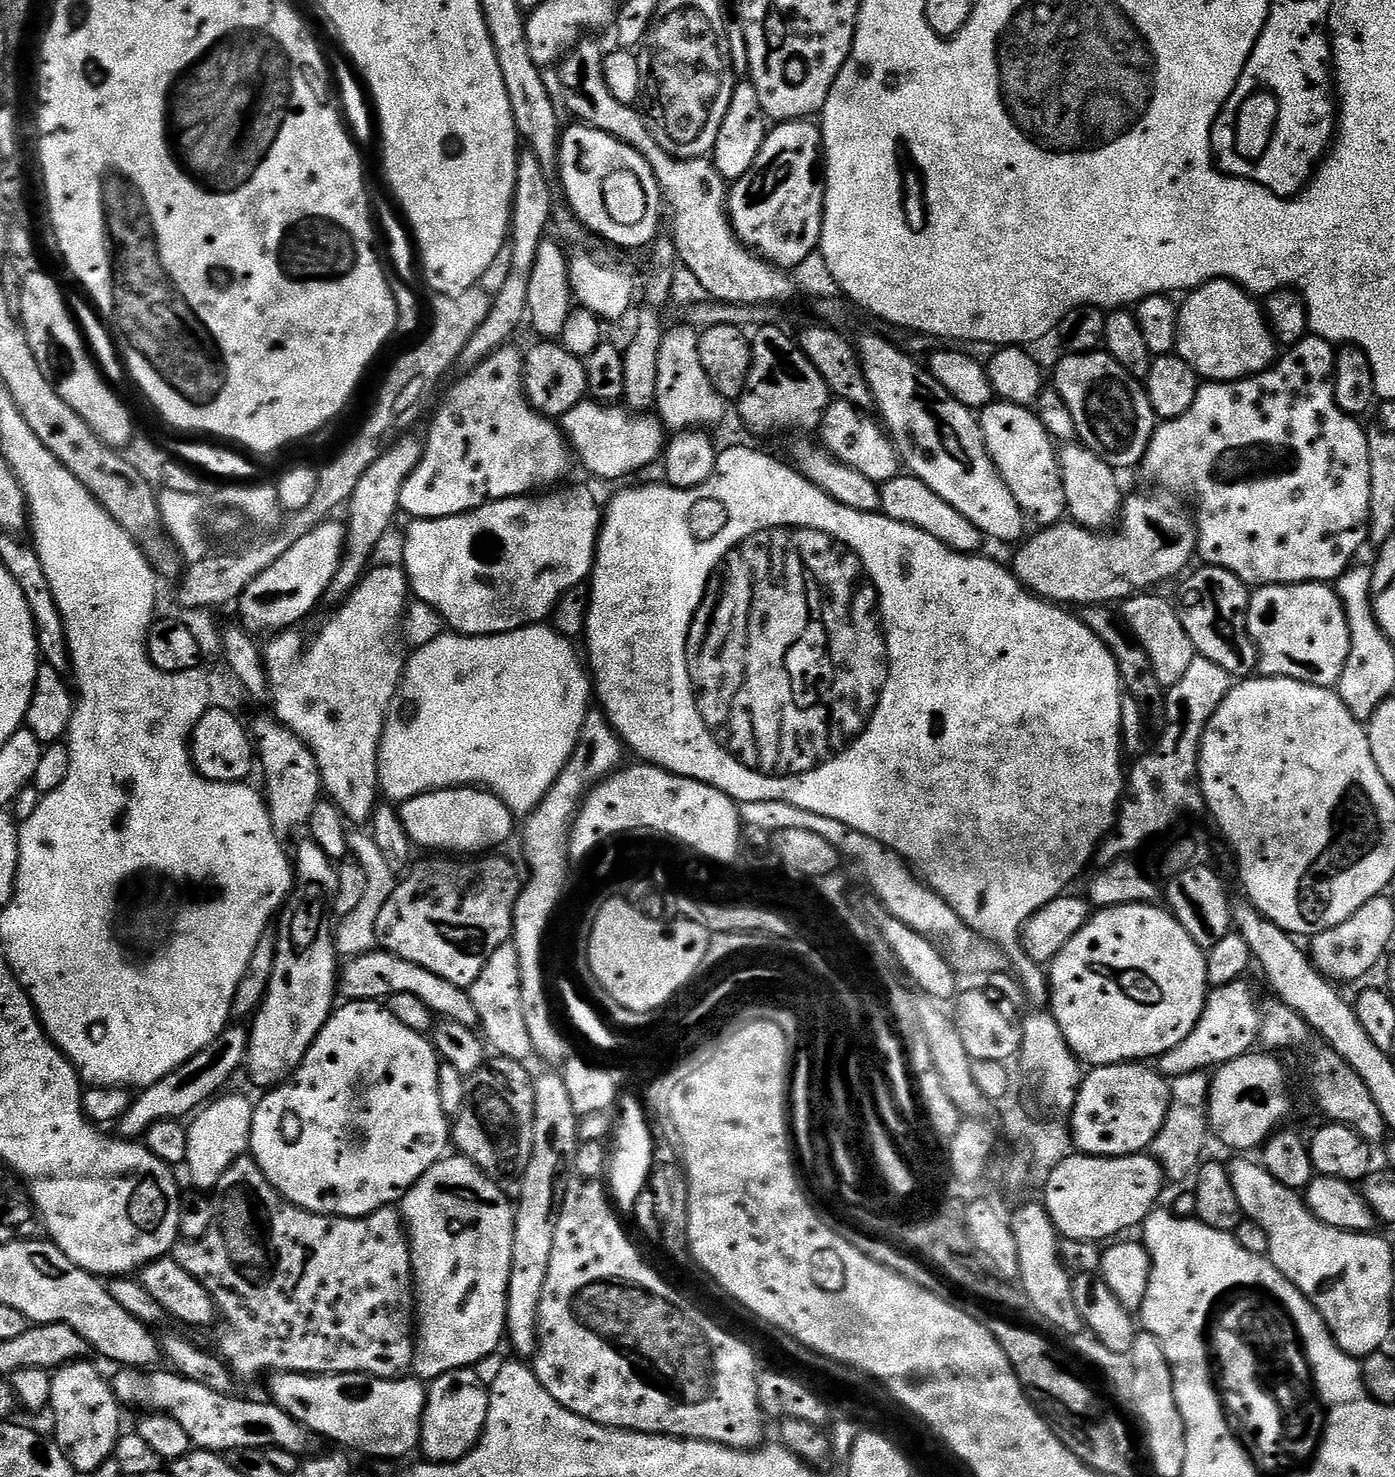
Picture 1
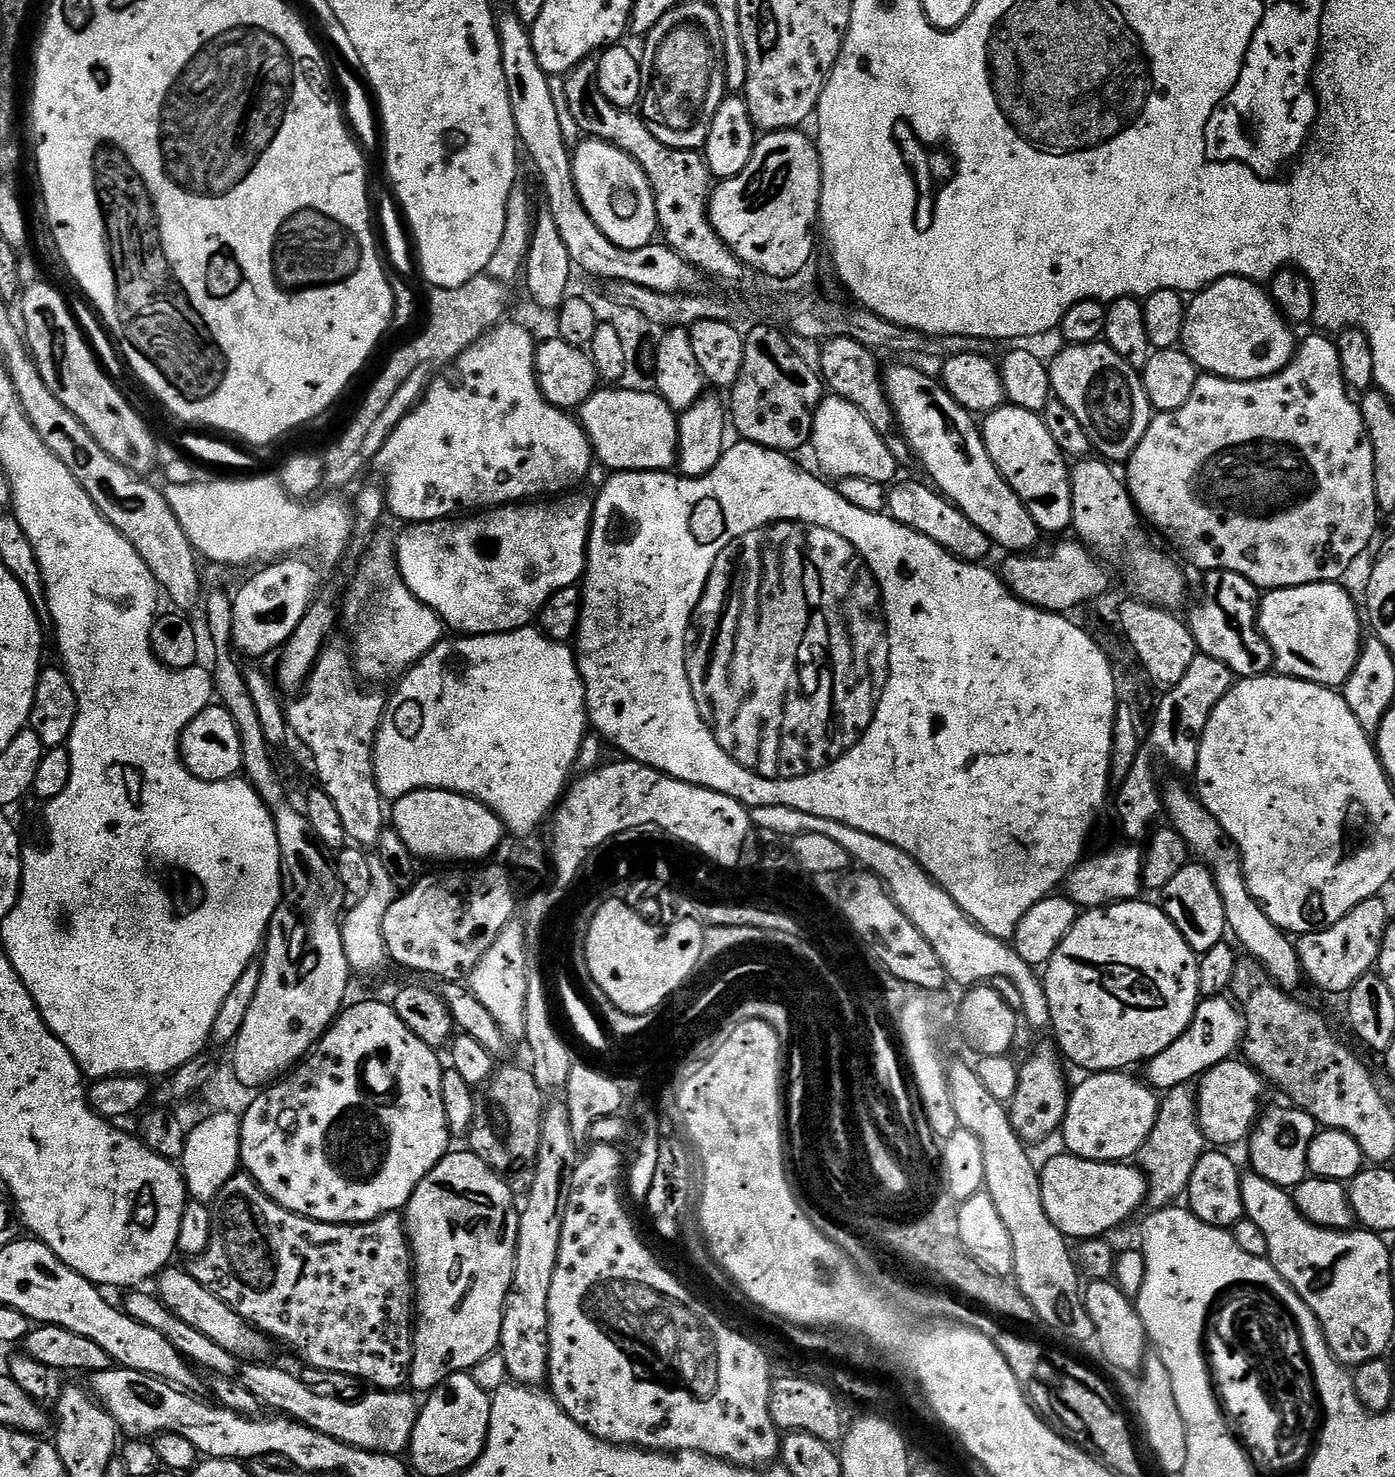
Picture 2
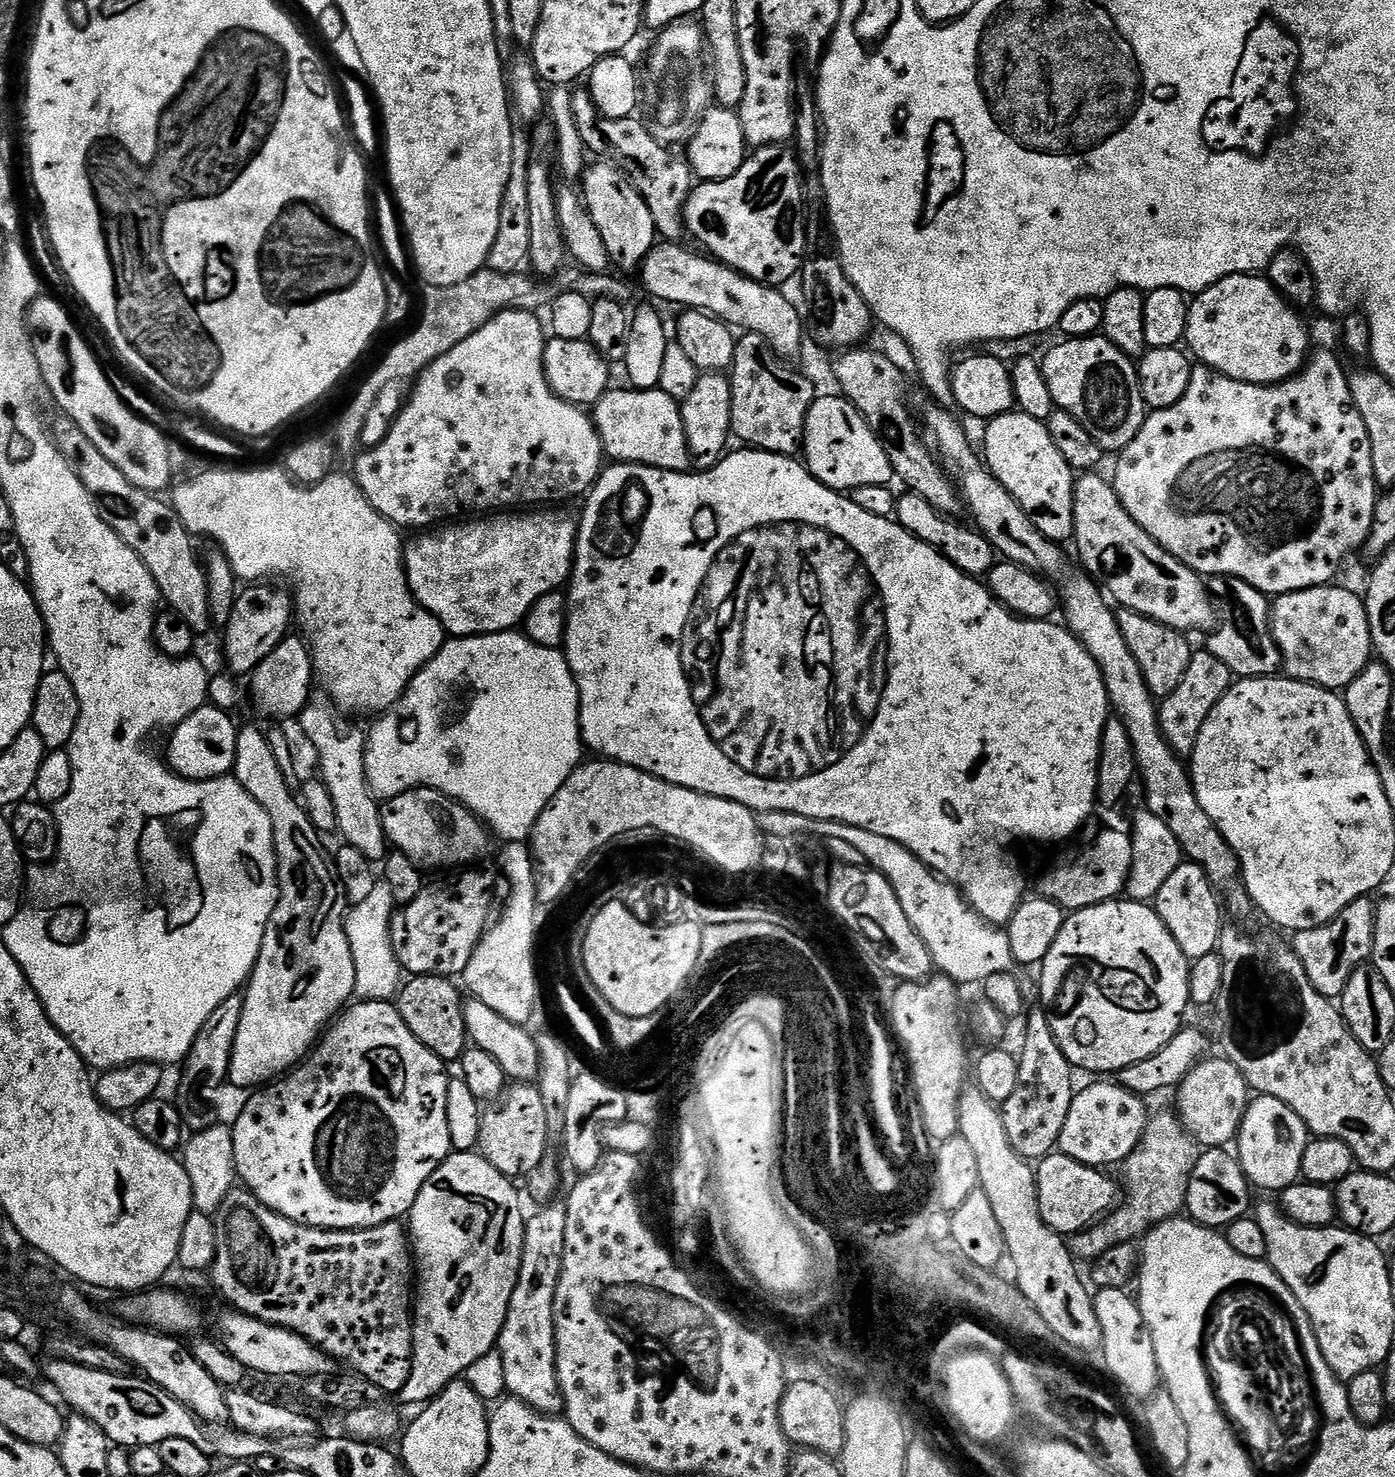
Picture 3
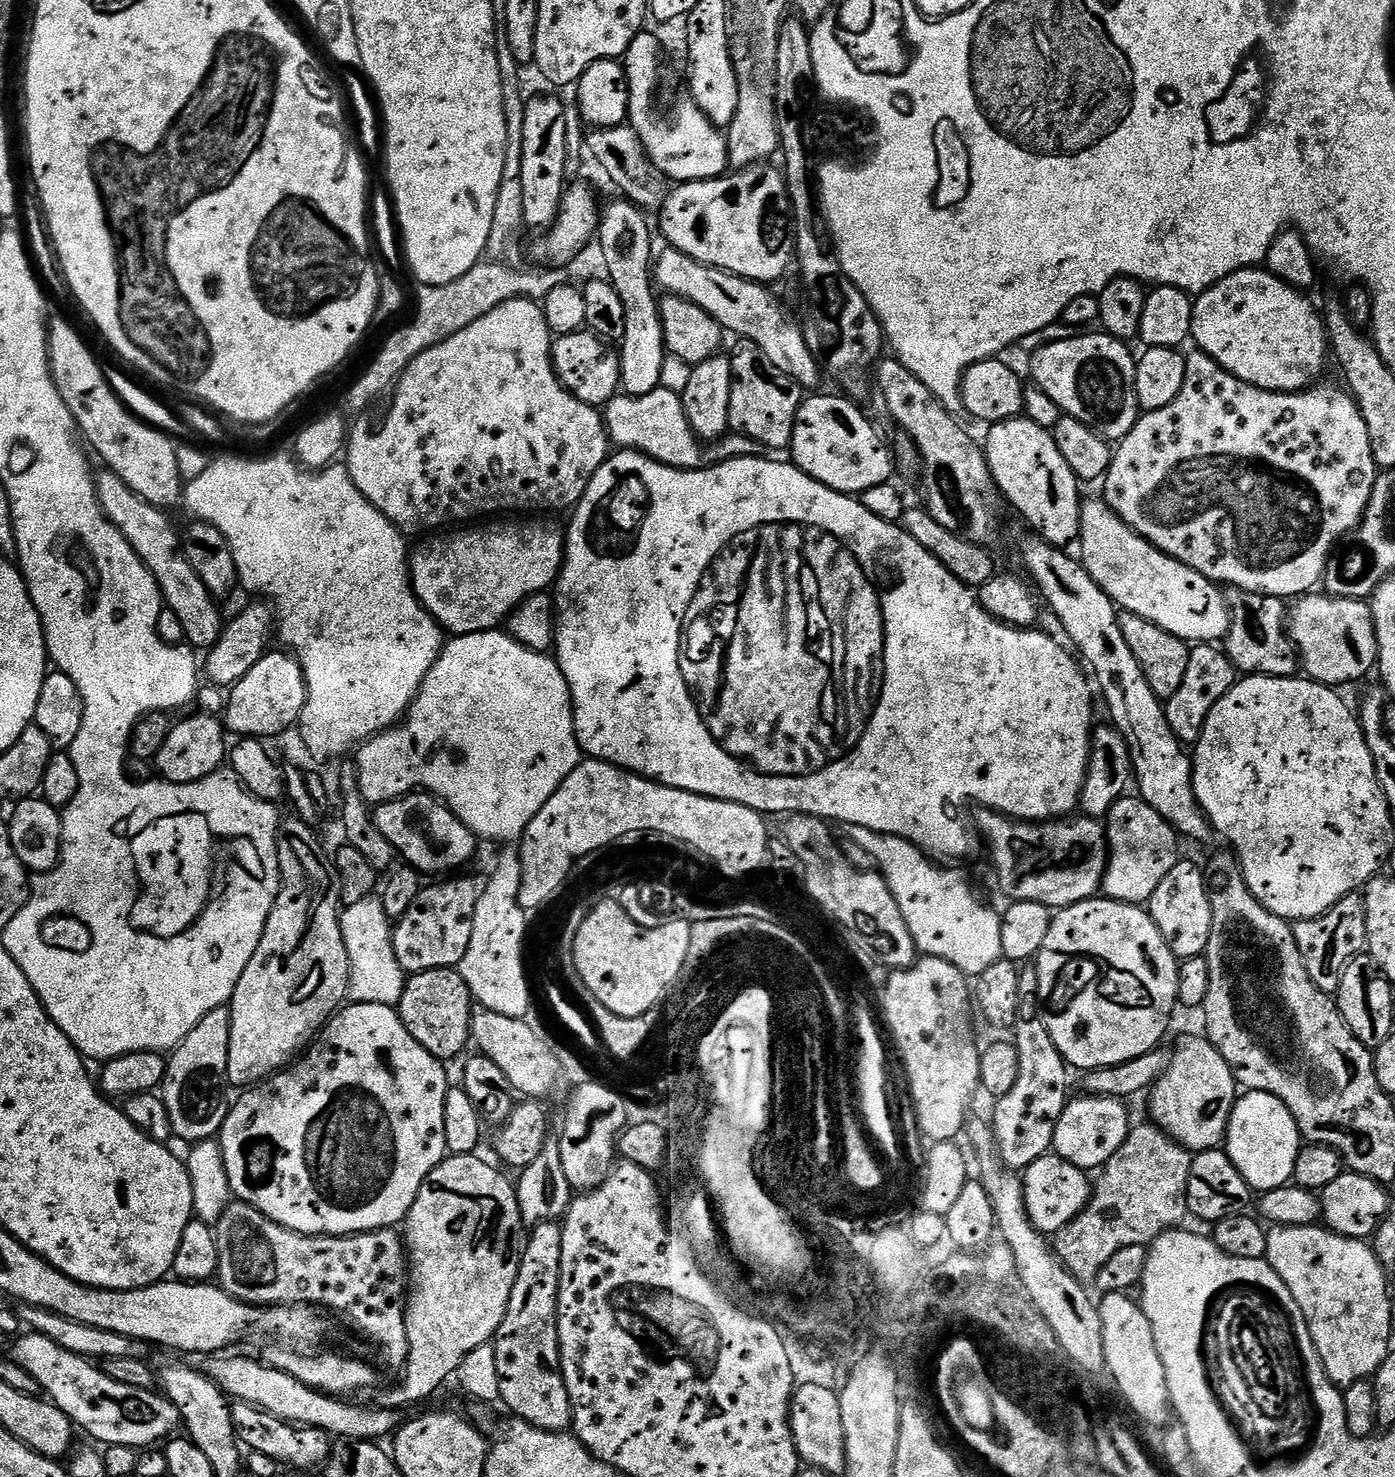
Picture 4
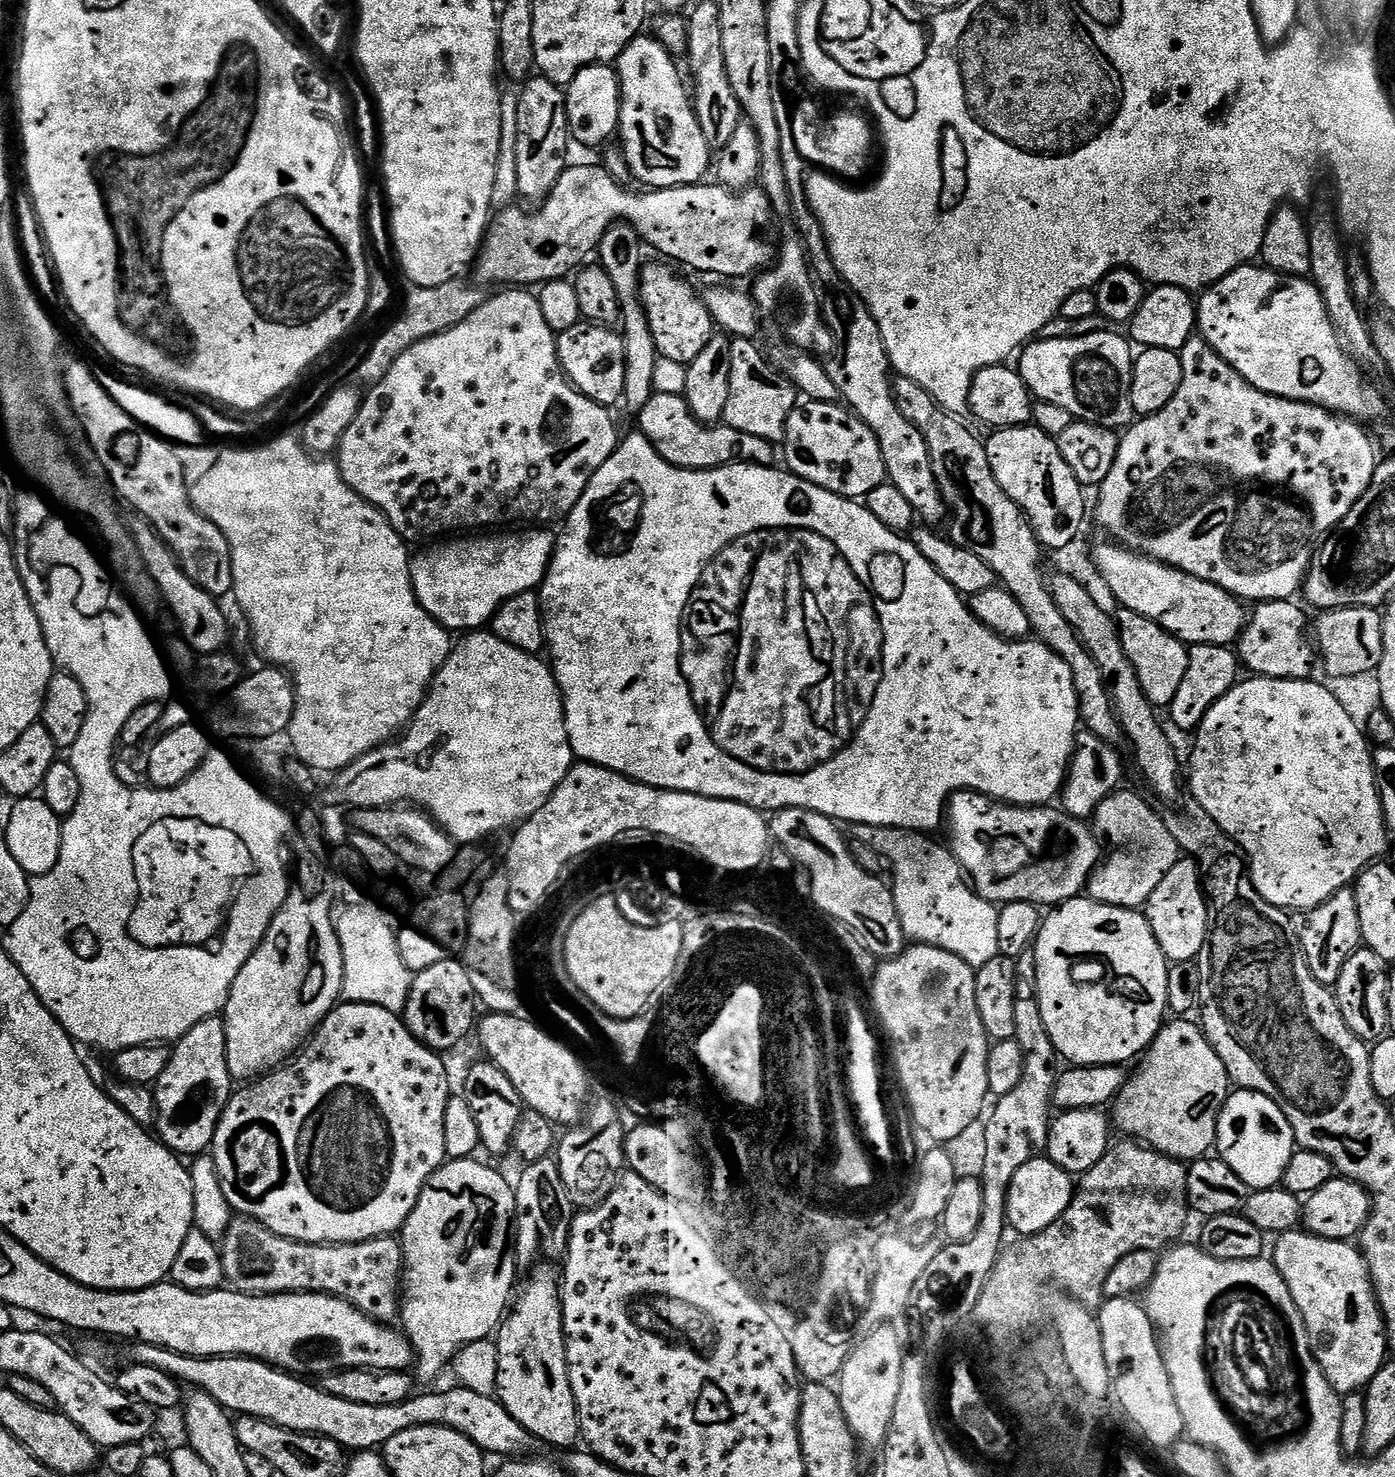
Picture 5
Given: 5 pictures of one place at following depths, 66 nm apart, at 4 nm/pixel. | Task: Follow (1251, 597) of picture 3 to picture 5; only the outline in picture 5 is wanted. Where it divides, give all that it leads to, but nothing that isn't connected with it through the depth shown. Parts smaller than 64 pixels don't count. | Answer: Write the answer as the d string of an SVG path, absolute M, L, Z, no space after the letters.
M1265 600L1257 603L1247 617L1244 631L1240 633L1238 641L1238 660L1241 665L1249 668L1249 673L1269 680L1307 680L1313 675L1312 667L1317 667L1318 652L1314 647L1313 637L1310 635L1310 620L1302 609L1291 600Z

